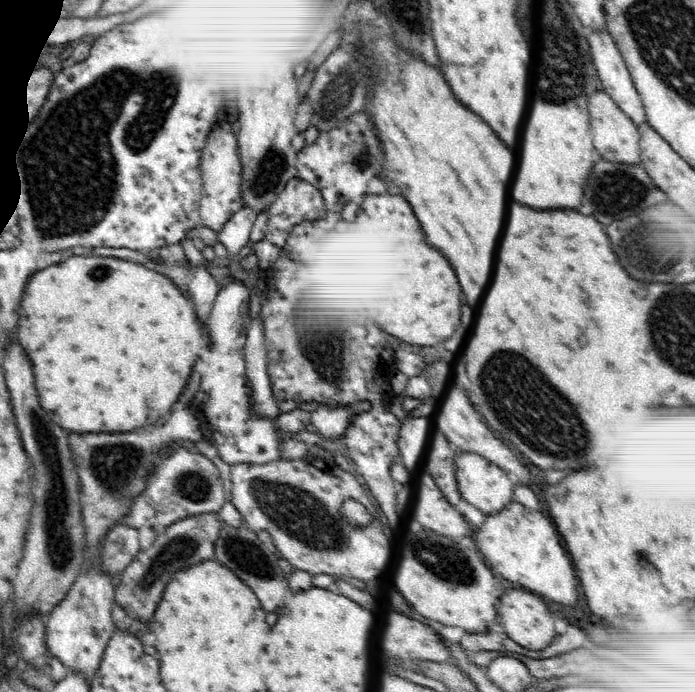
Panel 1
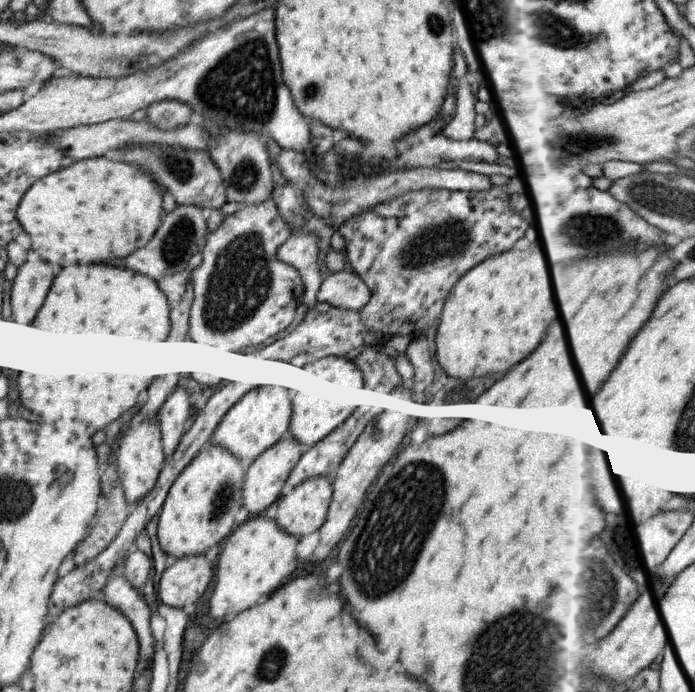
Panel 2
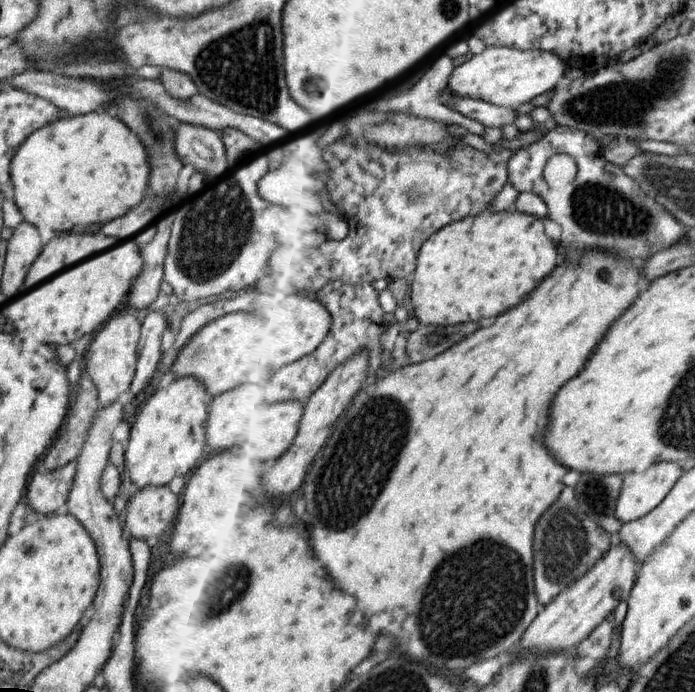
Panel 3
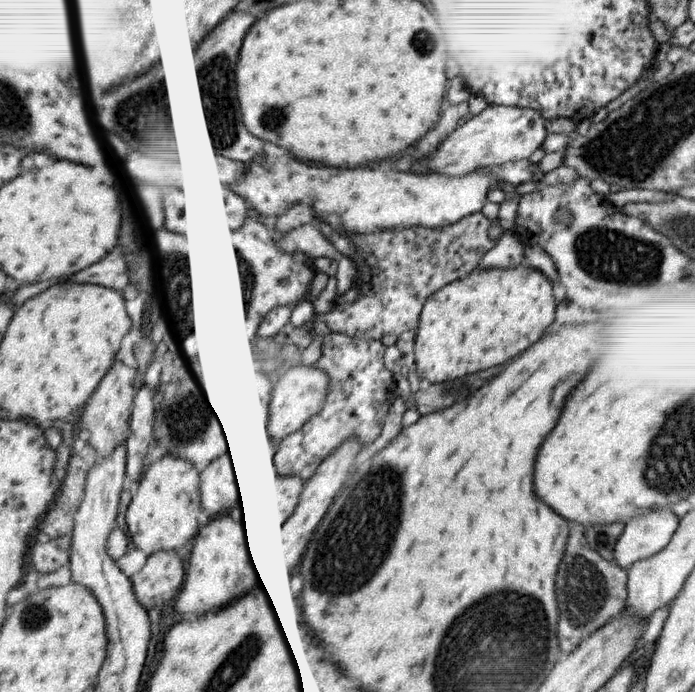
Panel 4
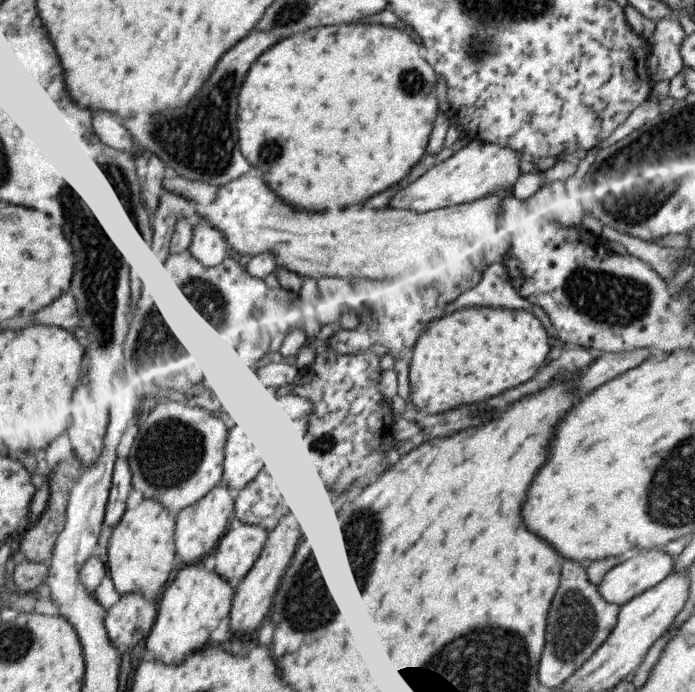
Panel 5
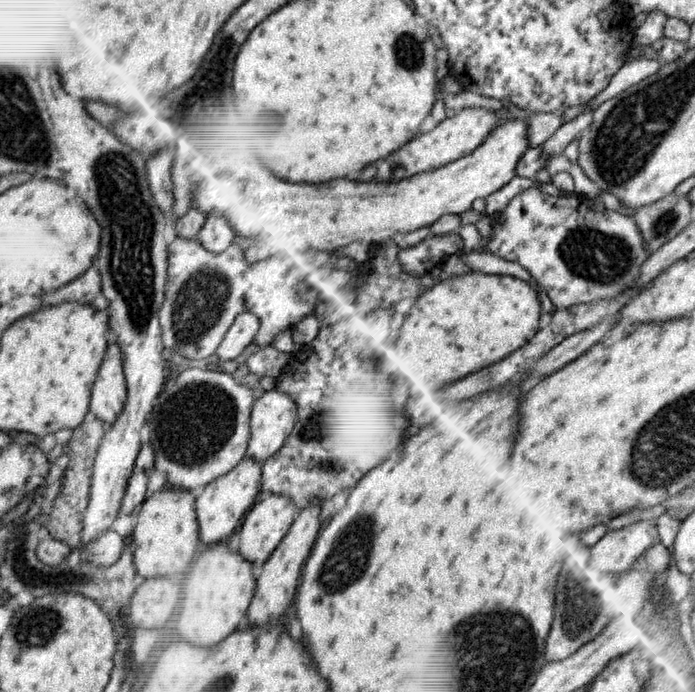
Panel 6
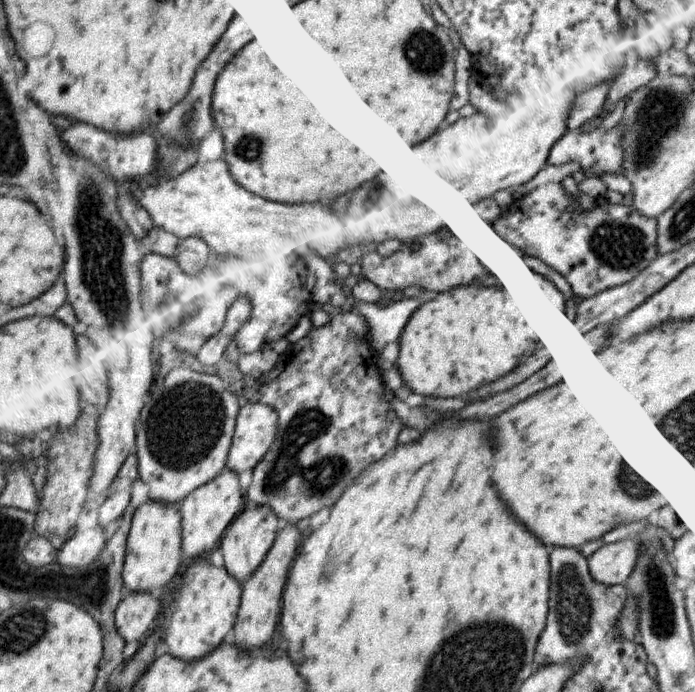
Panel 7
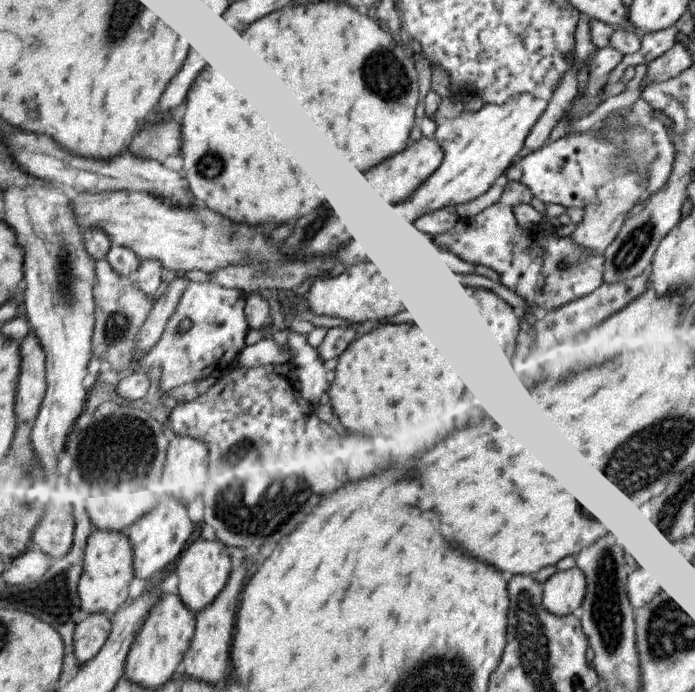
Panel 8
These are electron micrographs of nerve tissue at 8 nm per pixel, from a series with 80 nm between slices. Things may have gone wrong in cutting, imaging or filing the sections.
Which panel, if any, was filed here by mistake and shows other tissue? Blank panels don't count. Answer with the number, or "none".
none

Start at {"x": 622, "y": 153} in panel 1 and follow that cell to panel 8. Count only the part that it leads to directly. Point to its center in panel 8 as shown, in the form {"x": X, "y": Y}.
{"x": 562, "y": 594}

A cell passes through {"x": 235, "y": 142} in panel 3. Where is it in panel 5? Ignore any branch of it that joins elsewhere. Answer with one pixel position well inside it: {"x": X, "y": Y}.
{"x": 211, "y": 246}

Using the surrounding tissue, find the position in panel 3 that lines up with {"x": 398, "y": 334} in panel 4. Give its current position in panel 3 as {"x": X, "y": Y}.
{"x": 395, "y": 276}

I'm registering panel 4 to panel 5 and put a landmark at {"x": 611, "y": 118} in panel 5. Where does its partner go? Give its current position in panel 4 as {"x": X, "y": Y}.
{"x": 615, "y": 79}

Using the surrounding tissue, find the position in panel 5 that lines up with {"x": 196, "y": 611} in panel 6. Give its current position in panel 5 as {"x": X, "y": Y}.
{"x": 167, "y": 637}

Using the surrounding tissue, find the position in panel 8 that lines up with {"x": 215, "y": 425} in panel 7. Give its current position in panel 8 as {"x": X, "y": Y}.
{"x": 153, "y": 452}

